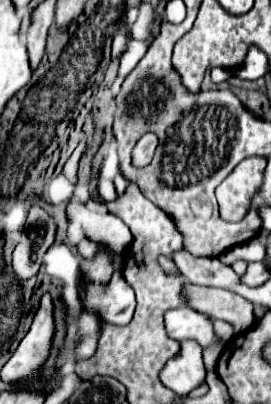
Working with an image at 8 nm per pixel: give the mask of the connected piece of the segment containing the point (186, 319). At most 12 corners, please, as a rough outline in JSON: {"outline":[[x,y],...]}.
{"outline":[[192,307],[170,309],[166,331],[178,343],[194,339],[202,349],[222,345],[212,319]]}

